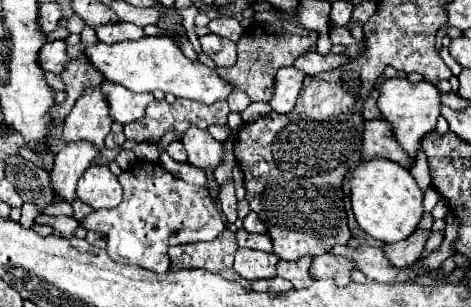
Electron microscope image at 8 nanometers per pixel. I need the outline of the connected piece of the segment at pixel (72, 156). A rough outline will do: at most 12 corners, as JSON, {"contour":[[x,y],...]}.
{"contour":[[67,143],[55,155],[51,185],[73,203],[77,181],[99,151]]}

